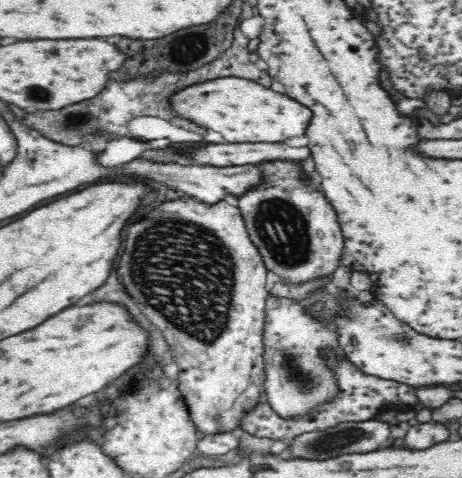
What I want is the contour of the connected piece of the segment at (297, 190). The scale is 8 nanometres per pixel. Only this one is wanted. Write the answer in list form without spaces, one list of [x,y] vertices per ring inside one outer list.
[[[274,160],[274,162],[264,162],[260,164],[260,168],[264,170],[268,184],[248,192],[244,198],[240,198],[240,212],[246,224],[246,230],[250,234],[250,240],[254,242],[254,246],[258,248],[264,266],[268,268],[268,272],[272,270],[274,274],[280,276],[282,284],[290,284],[290,286],[300,286],[302,282],[312,282],[316,278],[332,278],[332,272],[342,264],[342,256],[344,256],[344,234],[338,222],[338,214],[332,210],[332,206],[328,204],[326,196],[322,194],[322,190],[318,190],[318,182],[322,180],[322,176],[316,178],[316,182],[312,180],[312,184],[304,184],[300,182],[300,170],[304,168],[302,164],[296,162],[288,162],[288,160]]]

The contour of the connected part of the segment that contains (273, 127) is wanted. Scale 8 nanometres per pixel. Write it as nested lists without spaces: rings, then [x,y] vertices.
[[[216,78],[190,86],[172,96],[172,106],[176,114],[220,132],[232,144],[282,144],[284,140],[304,136],[312,120],[312,110],[302,106],[302,102],[246,78]]]

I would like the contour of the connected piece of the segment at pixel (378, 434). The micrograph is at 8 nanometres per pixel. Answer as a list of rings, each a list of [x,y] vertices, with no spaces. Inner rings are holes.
[[[366,420],[366,422],[342,422],[332,428],[306,432],[302,436],[296,436],[290,442],[290,458],[304,458],[304,460],[328,460],[344,454],[356,454],[356,452],[372,452],[386,444],[390,438],[390,424],[378,422],[378,420]]]

